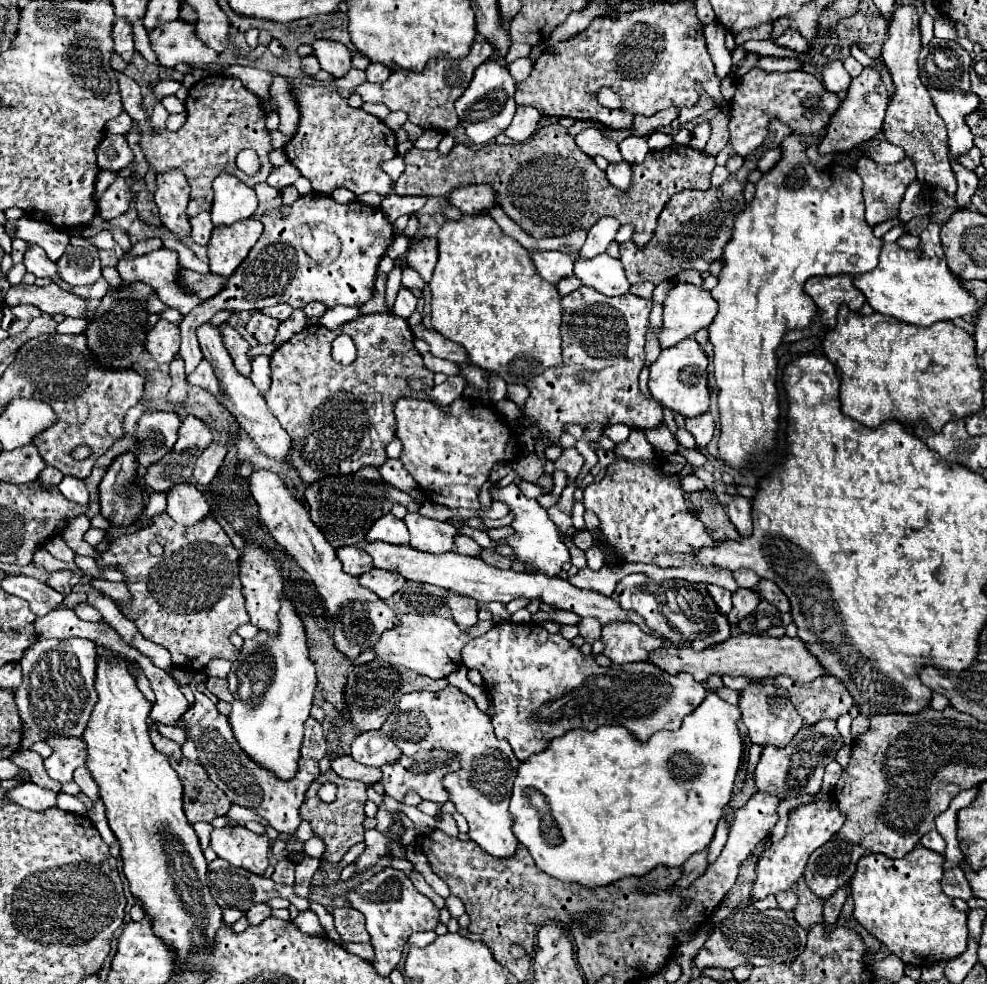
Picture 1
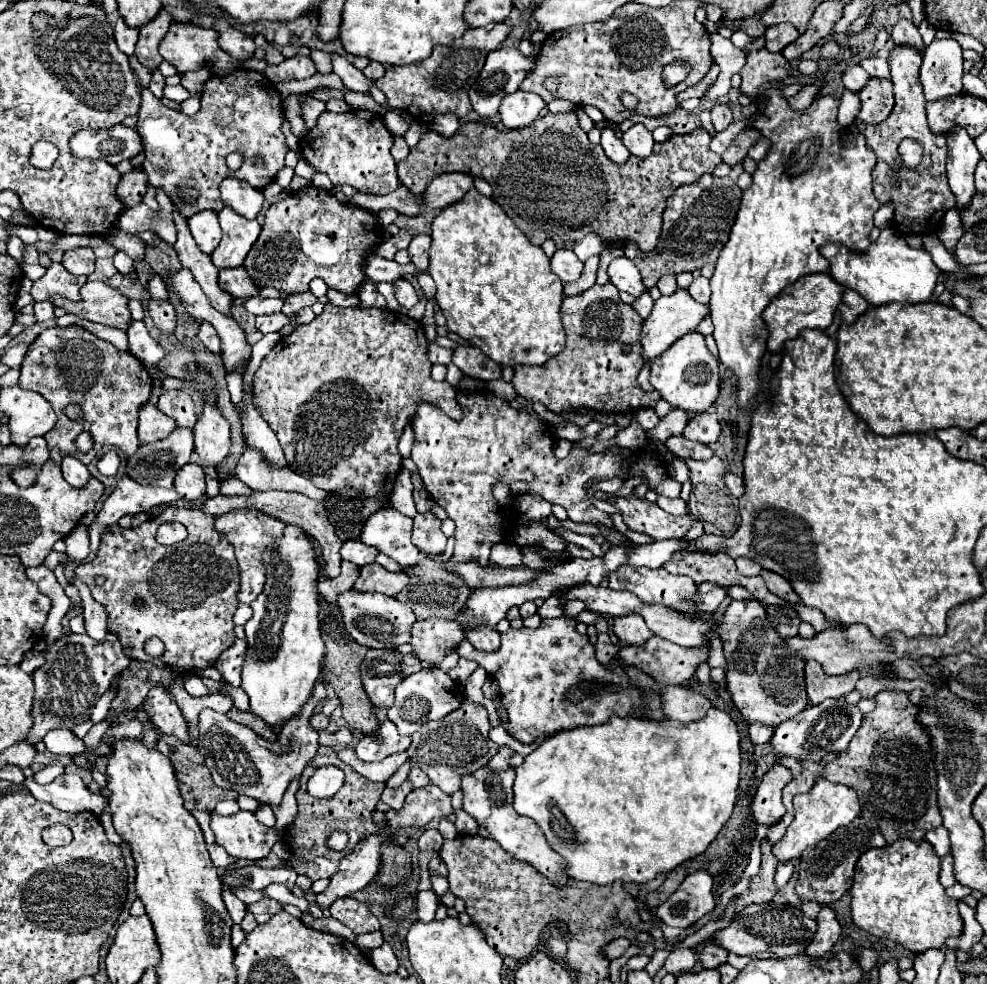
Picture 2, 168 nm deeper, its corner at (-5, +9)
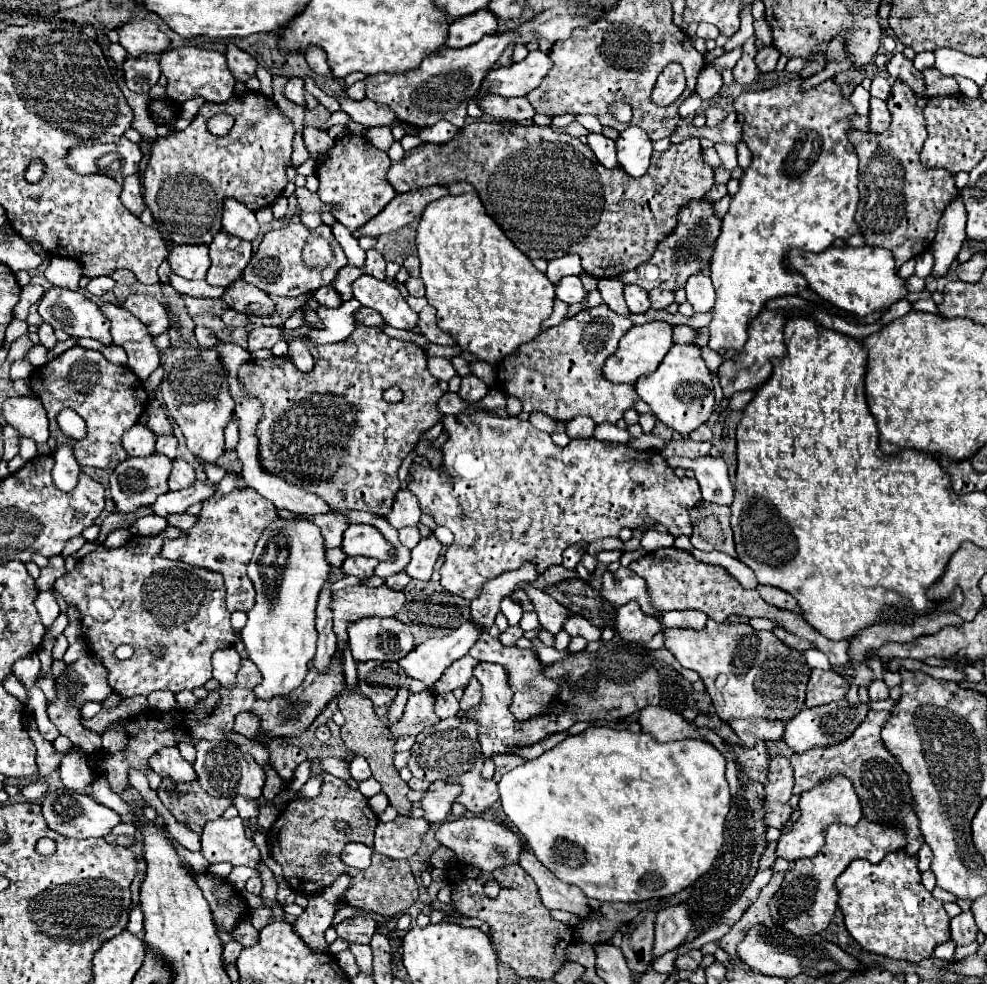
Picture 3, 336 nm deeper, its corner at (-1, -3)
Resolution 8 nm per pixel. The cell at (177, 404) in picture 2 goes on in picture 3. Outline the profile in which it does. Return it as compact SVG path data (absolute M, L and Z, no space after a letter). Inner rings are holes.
M161 435L155 443L155 453L165 455L169 459L177 457L177 437L175 435Z

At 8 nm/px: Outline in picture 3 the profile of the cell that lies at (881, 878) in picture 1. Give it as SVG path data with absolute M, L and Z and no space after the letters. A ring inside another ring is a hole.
M903 849L887 853L877 865L865 859L851 861L843 875L837 877L835 887L845 927L865 951L917 963L931 957L935 945L951 939L949 915L943 909L943 901L937 901L921 885L917 857L907 855Z

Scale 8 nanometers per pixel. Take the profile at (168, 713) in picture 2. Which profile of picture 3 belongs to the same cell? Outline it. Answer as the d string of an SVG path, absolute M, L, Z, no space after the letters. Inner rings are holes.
M173 747L157 751L157 753L149 759L149 767L151 767L161 779L169 779L169 781L173 781L175 785L177 785L177 783L189 783L189 781L193 781L193 779L197 777L193 765L189 765L189 763L181 757L179 749L173 749Z

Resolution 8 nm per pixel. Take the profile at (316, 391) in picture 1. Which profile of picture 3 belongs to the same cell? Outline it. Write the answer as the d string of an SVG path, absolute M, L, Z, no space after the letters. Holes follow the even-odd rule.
M357 325L357 329L353 331L353 335L347 341L339 341L339 343L331 343L331 345L321 345L321 347L313 347L309 345L311 355L315 359L315 369L311 373L301 373L299 369L295 369L295 365L287 359L287 357L269 357L265 361L259 359L251 359L247 363L241 365L239 369L239 381L243 383L245 391L255 397L257 401L261 401L263 405L263 417L257 423L257 439L259 439L259 459L261 459L261 467L269 473L279 473L287 483L297 485L299 489L305 489L309 493L315 493L319 497L323 497L327 501L327 505L333 511L347 511L347 509L357 509L357 511L367 511L379 517L387 517L391 513L391 505L395 499L395 493L401 489L397 471L401 461L413 451L413 445L417 443L417 437L421 437L427 429L431 429L435 423L441 421L441 413L437 409L437 401L443 395L441 387L439 387L439 379L433 377L427 369L427 355L421 347L417 347L415 343L407 343L407 341L397 341L387 337L379 327L367 327L367 325ZM399 385L403 389L403 401L401 403L387 403L383 399L385 389Z

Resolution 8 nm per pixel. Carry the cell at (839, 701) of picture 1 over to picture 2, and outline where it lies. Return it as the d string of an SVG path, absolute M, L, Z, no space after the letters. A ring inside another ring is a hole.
M815 661L805 663L805 685L807 685L807 697L811 705L819 705L825 699L837 699L847 695L855 689L855 683L859 679L859 671L849 671L845 675L825 675L821 665Z

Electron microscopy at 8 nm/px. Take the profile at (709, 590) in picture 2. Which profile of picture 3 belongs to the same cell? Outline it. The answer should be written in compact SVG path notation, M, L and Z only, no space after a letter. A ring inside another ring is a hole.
M685 609L685 611L669 611L661 615L661 623L665 629L671 627L683 627L683 629L703 629L707 619L705 615L697 613L695 609Z

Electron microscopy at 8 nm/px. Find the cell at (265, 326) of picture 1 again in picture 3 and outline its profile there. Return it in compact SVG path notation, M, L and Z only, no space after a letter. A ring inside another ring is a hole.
M257 327L249 333L249 351L271 349L281 339L281 327Z

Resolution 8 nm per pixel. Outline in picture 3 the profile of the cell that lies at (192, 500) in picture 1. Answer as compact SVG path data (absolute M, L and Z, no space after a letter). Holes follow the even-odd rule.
M175 459L173 461L173 469L171 469L171 475L169 475L169 489L171 491L179 491L179 489L185 489L189 487L191 483L195 481L195 471L193 467L183 461L183 459Z

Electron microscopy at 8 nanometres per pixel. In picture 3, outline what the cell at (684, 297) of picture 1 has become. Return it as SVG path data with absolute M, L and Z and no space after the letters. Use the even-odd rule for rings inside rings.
M653 321L653 323L645 323L645 325L633 325L623 335L623 339L619 341L617 351L605 361L601 373L607 381L633 385L637 381L637 377L641 377L645 373L653 373L659 367L659 363L663 361L663 357L671 349L671 345L673 345L673 337L671 337L671 325L669 323Z

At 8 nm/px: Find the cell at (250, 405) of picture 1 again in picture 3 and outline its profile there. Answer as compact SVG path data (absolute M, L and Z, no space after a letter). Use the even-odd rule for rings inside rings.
M197 325L197 327L195 327L195 337L197 337L199 347L205 347L205 349L215 347L215 343L217 343L215 333L213 333L209 327L203 327L203 325Z

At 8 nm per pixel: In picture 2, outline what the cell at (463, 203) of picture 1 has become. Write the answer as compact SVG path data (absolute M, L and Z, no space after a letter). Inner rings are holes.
M443 173L441 177L435 177L429 185L429 191L423 195L427 201L427 211L431 209L443 209L451 203L461 201L469 189L473 189L475 177L467 173Z

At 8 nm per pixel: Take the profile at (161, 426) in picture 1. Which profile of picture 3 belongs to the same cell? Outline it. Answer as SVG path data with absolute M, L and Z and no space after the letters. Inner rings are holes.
M133 425L121 439L123 449L129 453L129 457L147 457L155 451L155 435L145 425Z

